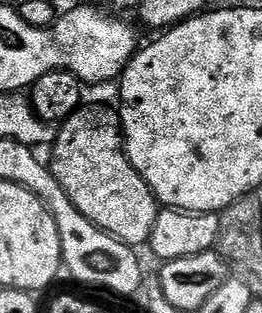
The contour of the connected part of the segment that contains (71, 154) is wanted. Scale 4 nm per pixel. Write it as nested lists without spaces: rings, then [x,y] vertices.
[[[84,105],[74,111],[59,128],[59,135],[53,144],[50,168],[53,177],[61,181],[61,189],[69,193],[69,201],[73,201],[78,211],[89,221],[93,221],[93,225],[100,227],[106,235],[112,235],[114,239],[119,239],[128,245],[146,244],[150,240],[153,225],[157,221],[161,207],[147,182],[127,160],[123,141],[123,124],[120,112],[116,108],[114,111],[111,107]]]

